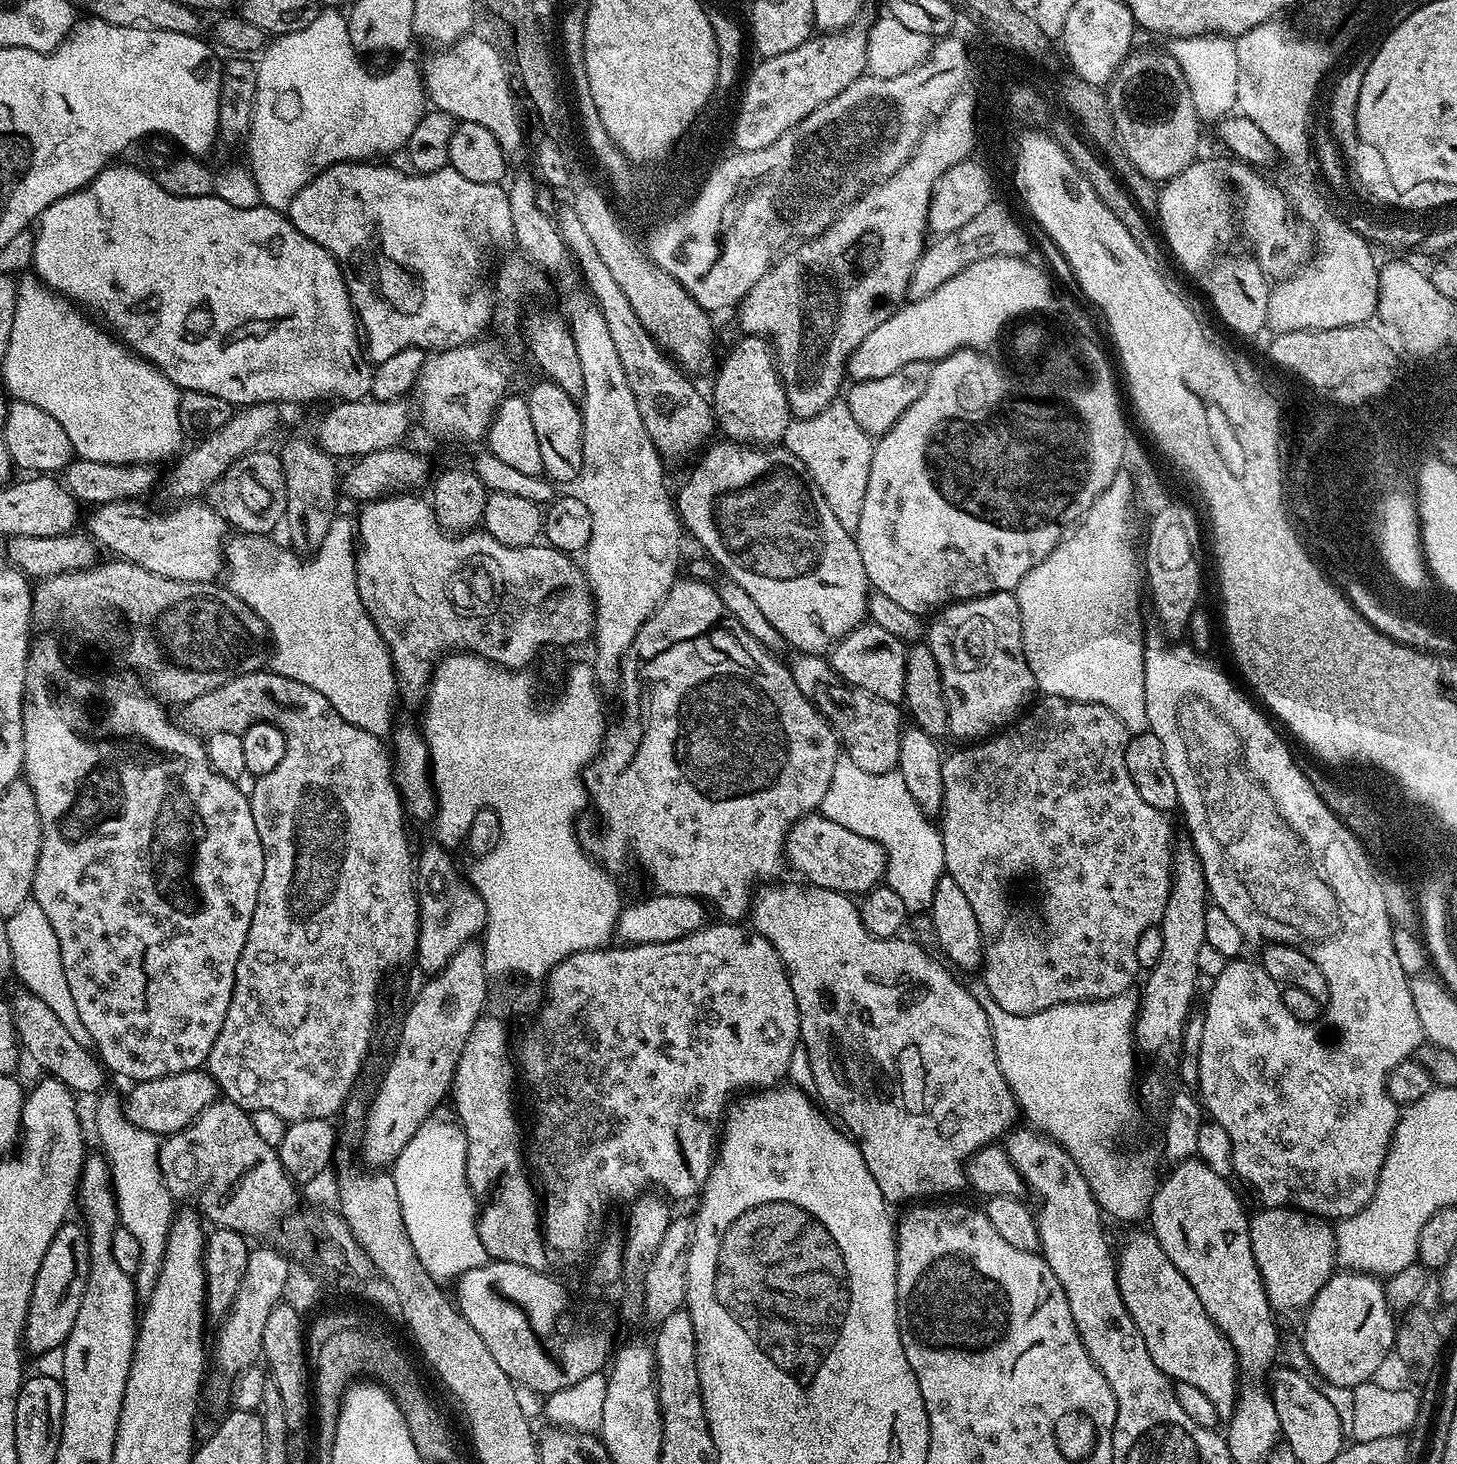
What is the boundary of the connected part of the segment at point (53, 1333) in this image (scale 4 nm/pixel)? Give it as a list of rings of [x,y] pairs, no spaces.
[[[65,1222],[54,1234],[46,1250],[46,1258],[42,1258],[42,1266],[38,1266],[34,1290],[30,1294],[22,1344],[29,1353],[32,1351],[33,1357],[64,1345],[70,1330],[74,1330],[74,1318],[78,1318],[78,1306],[82,1306],[82,1294],[86,1294],[87,1281],[88,1234],[83,1223]]]

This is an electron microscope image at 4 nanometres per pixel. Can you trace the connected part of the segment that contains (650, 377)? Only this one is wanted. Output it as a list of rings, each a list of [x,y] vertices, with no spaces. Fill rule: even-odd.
[[[564,206],[560,213],[555,213],[554,220],[578,269],[583,287],[584,284],[588,287],[587,295],[596,301],[602,310],[602,318],[606,318],[606,330],[610,330],[610,339],[618,349],[622,370],[626,370],[626,382],[630,382],[630,390],[634,390],[634,402],[638,402],[638,414],[642,414],[642,426],[646,426],[646,434],[650,434],[654,446],[665,461],[684,460],[692,455],[695,457],[713,439],[712,431],[715,433],[718,428],[709,397],[705,393],[703,396],[692,385],[693,377],[681,371],[644,329],[642,322],[638,322],[638,314],[634,314],[630,298],[626,298],[618,282],[614,282],[614,274],[610,274],[594,242],[586,235],[582,222],[578,222],[578,214],[571,207]]]

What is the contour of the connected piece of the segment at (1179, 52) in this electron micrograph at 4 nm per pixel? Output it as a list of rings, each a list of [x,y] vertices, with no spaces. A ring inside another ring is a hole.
[[[1182,36],[1167,41],[1166,51],[1178,62],[1194,98],[1194,110],[1201,121],[1219,122],[1236,107],[1238,54],[1227,36]]]

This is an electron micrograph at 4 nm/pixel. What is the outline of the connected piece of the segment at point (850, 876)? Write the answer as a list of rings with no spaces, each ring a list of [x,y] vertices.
[[[815,812],[796,821],[785,840],[785,861],[811,887],[832,889],[844,895],[862,896],[886,875],[886,852],[881,845]]]

